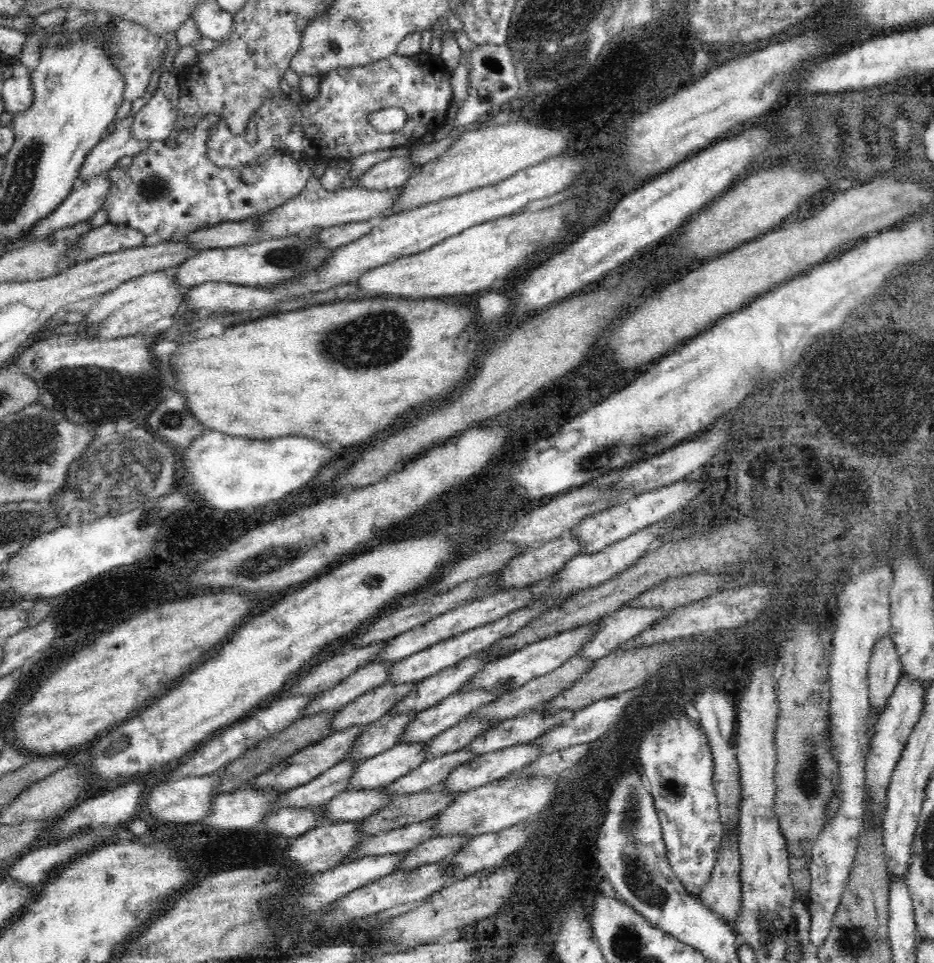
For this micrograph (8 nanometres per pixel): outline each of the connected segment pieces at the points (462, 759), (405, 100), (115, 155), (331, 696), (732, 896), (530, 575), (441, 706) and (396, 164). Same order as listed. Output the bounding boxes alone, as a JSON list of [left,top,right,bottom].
[[387,750,480,795],[207,53,452,169],[75,114,150,187],[303,662,393,717],[697,831,742,931],[478,536,580,598],[399,686,512,744],[357,155,418,190]]

